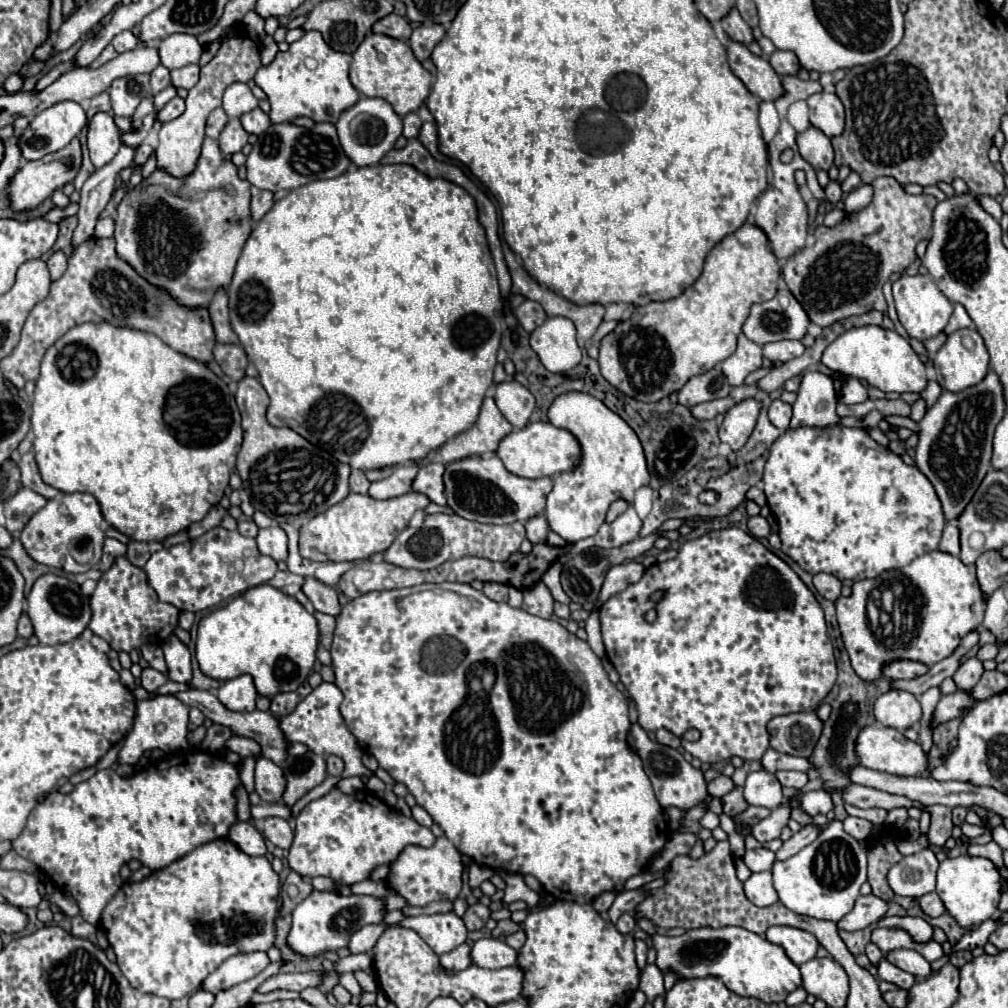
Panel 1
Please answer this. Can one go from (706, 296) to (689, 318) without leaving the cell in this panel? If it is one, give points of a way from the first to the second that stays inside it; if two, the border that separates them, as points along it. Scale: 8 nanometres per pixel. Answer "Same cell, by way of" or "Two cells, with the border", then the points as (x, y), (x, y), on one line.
Same cell, by way of (704, 316)

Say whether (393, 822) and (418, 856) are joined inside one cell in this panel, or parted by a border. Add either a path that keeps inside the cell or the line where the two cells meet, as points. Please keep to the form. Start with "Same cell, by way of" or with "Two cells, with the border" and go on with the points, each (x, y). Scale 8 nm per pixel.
Two cells, with the border (388, 865), (391, 861), (397, 859), (398, 854), (407, 845), (431, 847), (431, 845), (435, 844), (437, 835)

